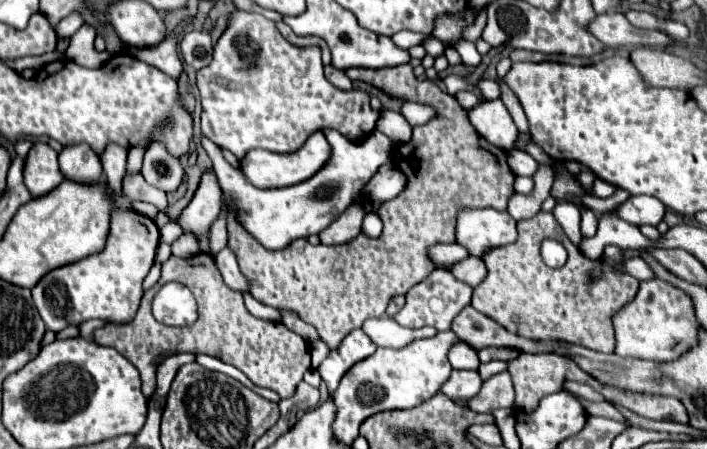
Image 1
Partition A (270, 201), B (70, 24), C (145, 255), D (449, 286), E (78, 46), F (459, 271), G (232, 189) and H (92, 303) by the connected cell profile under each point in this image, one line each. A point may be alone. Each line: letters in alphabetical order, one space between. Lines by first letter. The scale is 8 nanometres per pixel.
A G
B
C H
D
E
F

